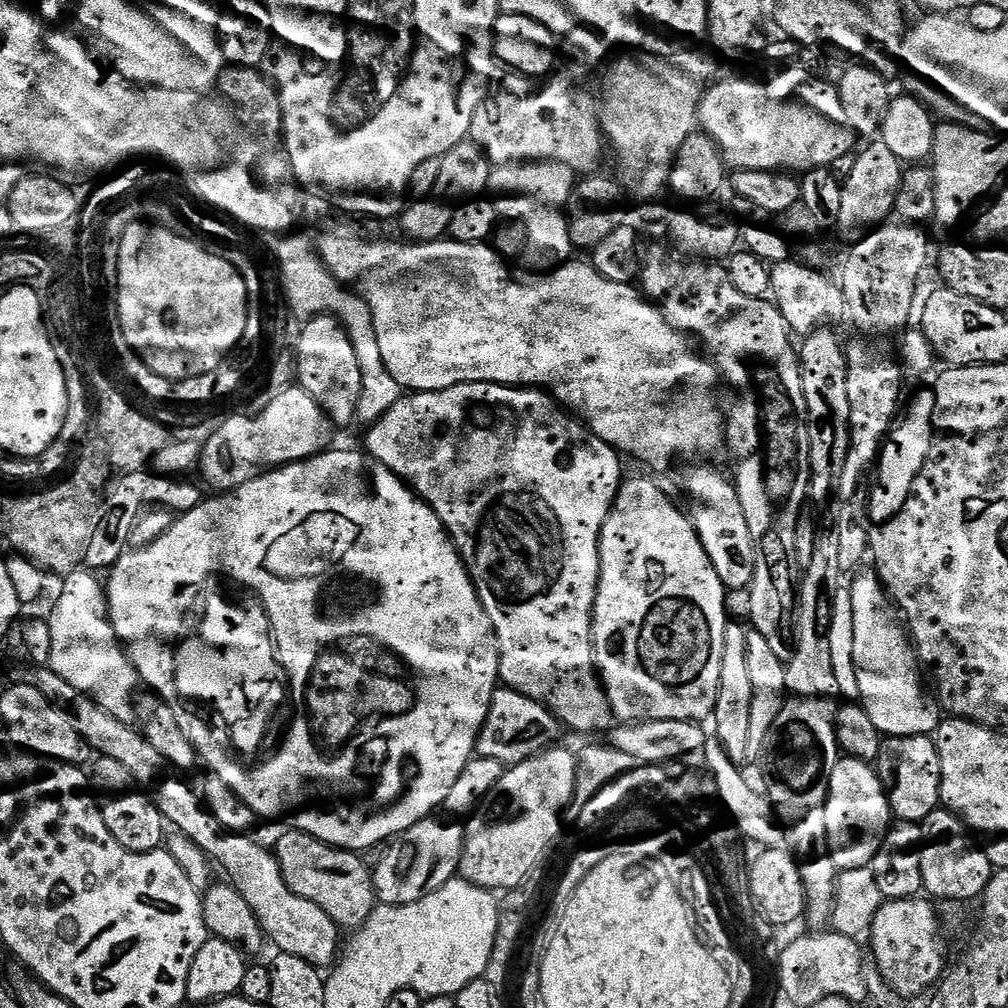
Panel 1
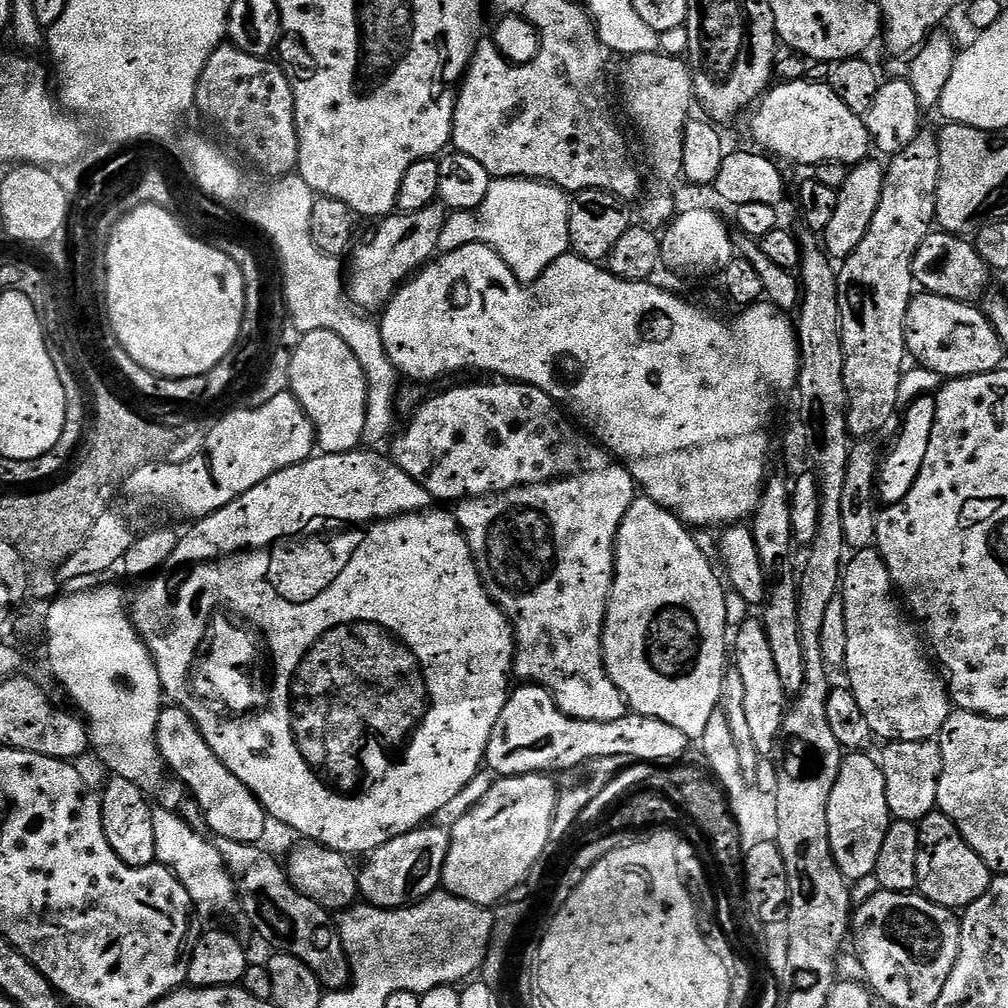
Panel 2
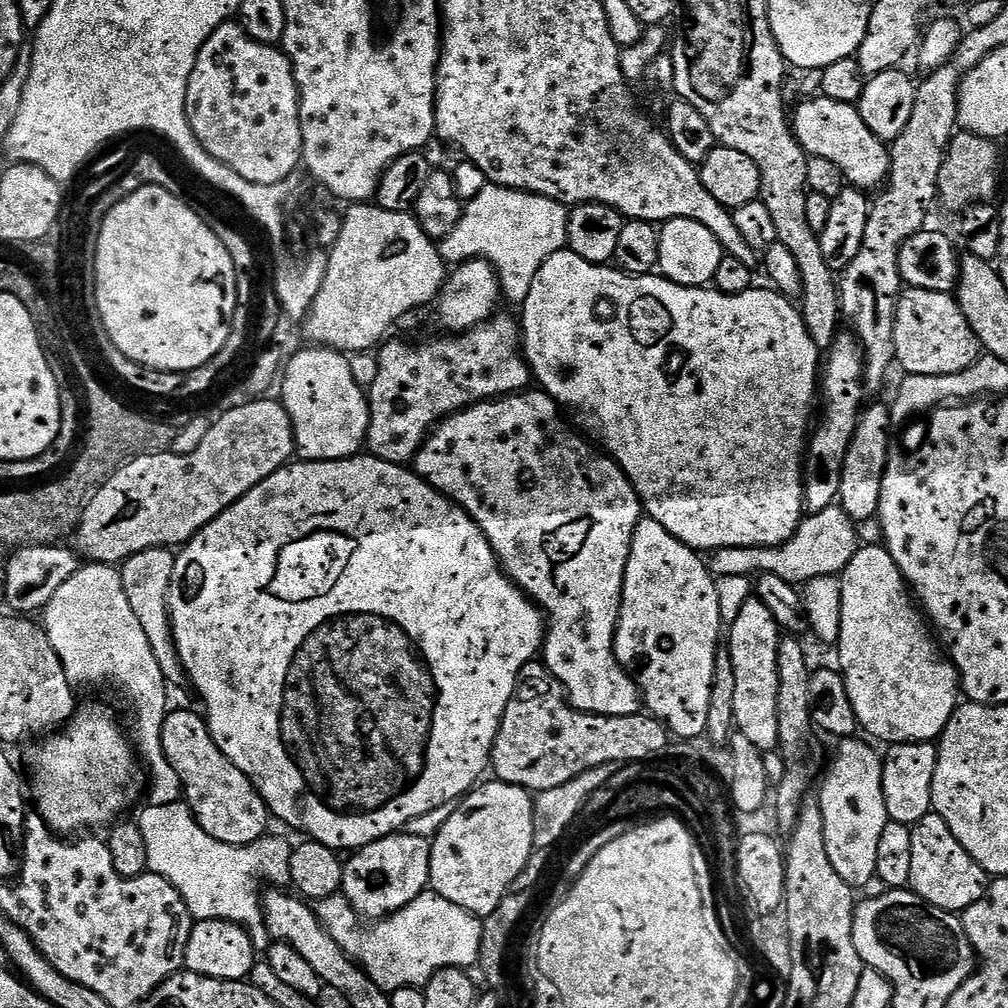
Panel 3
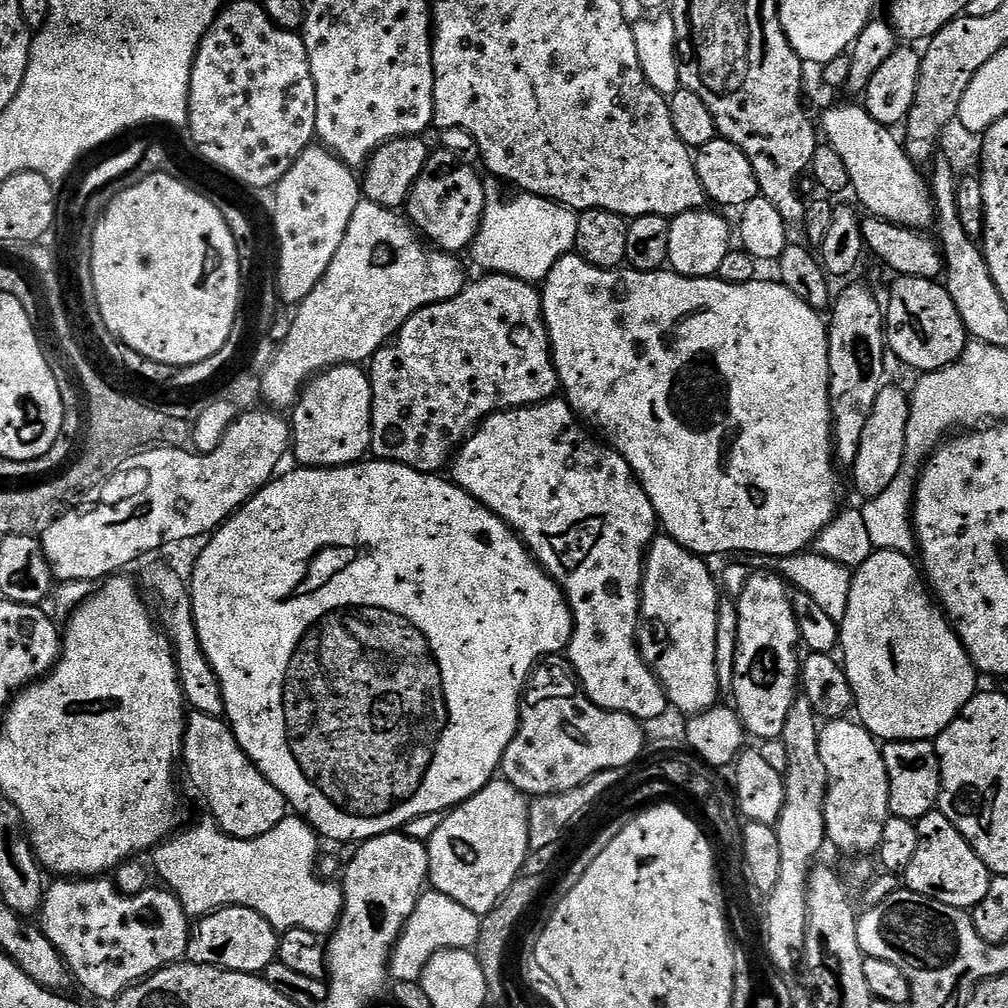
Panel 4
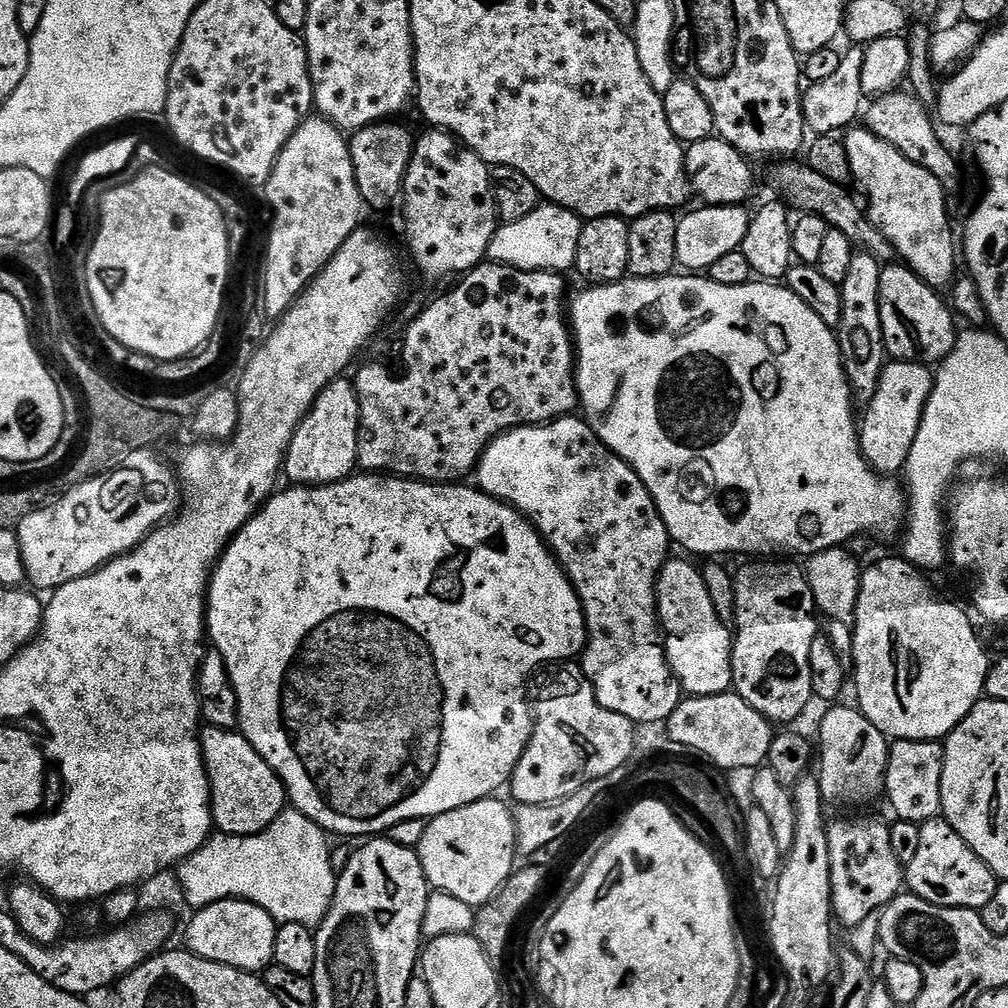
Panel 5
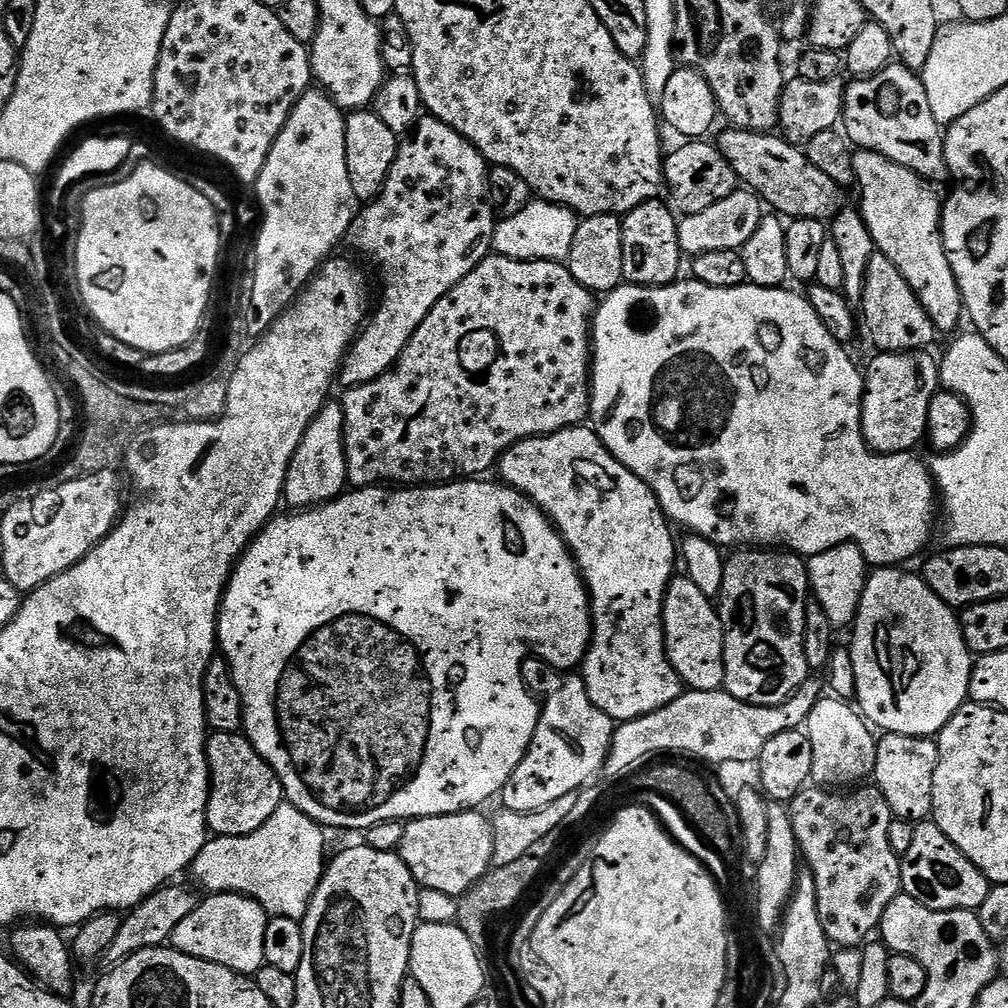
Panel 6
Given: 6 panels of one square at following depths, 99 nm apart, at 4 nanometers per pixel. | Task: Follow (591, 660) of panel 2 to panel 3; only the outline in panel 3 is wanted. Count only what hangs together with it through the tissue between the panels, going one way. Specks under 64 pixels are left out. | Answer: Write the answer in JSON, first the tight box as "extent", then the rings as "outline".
{"extent":[414,390,642,716],"outline":[[[525,390],[511,396],[501,396],[495,400],[485,400],[483,404],[473,404],[471,408],[463,408],[461,412],[447,417],[436,425],[434,431],[424,441],[420,451],[416,453],[414,471],[416,475],[440,492],[449,500],[460,505],[490,542],[502,571],[525,596],[531,598],[542,609],[546,617],[546,635],[542,645],[542,660],[548,672],[565,688],[567,699],[579,712],[589,712],[595,716],[638,716],[642,712],[642,693],[635,679],[627,673],[616,658],[616,625],[620,622],[620,602],[624,598],[624,575],[628,569],[628,559],[632,549],[632,539],[642,519],[640,497],[636,488],[628,479],[623,468],[603,451],[591,448],[585,437],[575,427],[564,421],[565,413],[547,392],[543,390]]]}

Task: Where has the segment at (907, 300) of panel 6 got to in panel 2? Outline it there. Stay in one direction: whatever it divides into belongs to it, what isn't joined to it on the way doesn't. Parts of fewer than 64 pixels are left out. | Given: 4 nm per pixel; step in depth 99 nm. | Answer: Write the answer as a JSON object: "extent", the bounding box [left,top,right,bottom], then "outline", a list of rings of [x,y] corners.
{"extent":[906,294,1006,378],"outline":[[[931,294],[913,295],[906,314],[906,346],[907,355],[911,359],[913,356],[919,367],[928,368],[942,378],[994,372],[1006,357],[998,333],[976,304]]]}

